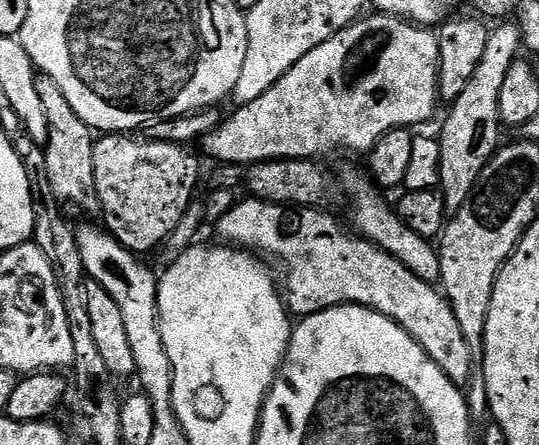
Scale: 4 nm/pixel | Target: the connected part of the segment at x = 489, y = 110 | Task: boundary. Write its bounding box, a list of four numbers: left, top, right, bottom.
[438,20,523,211]

